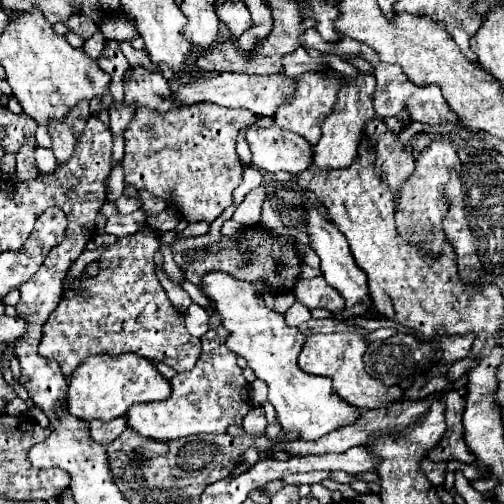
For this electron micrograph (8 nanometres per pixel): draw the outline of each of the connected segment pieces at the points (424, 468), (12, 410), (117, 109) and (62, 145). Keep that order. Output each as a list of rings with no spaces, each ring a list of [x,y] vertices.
[[[424,458],[420,462],[420,472],[424,472],[424,476],[434,484],[434,486],[442,486],[444,484],[444,464],[442,462],[432,462],[428,458]]]
[[[14,398],[14,400],[10,400],[8,404],[6,404],[6,412],[8,414],[14,414],[14,416],[22,416],[22,414],[26,414],[28,412],[28,406],[26,406],[26,402],[22,400],[22,398]]]
[[[114,102],[110,106],[110,130],[114,136],[122,136],[124,130],[128,128],[128,122],[134,116],[132,106],[124,106],[122,102]]]
[[[78,104],[70,116],[66,116],[64,124],[56,122],[50,126],[50,136],[52,136],[52,150],[58,162],[68,162],[76,142],[80,140],[80,134],[84,134],[84,124],[90,118],[88,104]]]

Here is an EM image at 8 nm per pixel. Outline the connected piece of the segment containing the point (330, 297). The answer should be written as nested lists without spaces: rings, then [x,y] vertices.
[[[310,278],[298,282],[294,288],[294,298],[310,310],[324,308],[332,314],[344,310],[344,298],[332,286],[328,286],[324,278]]]

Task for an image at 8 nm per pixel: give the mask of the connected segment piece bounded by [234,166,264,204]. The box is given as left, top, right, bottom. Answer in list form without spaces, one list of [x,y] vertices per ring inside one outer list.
[[[244,166],[242,182],[240,182],[240,186],[234,190],[234,202],[240,204],[240,202],[244,200],[244,196],[246,196],[250,190],[254,190],[256,186],[260,186],[262,182],[264,182],[264,180],[262,180],[262,174],[260,174],[256,168]]]

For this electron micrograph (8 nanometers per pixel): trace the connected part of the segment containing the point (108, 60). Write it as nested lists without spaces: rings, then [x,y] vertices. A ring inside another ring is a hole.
[[[115,40],[105,41],[103,53],[105,54],[98,58],[98,64],[111,76],[110,93],[114,101],[122,101],[124,98],[123,78],[130,64]]]

